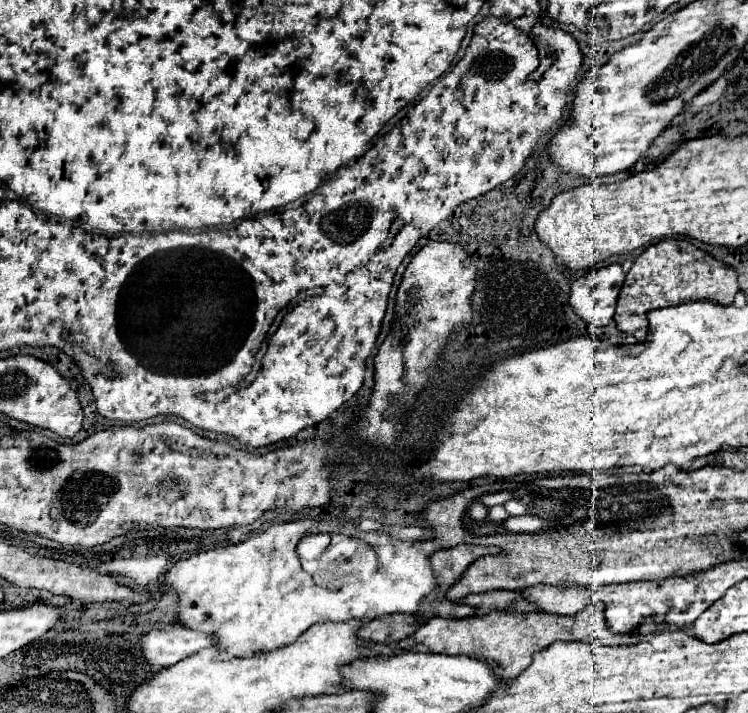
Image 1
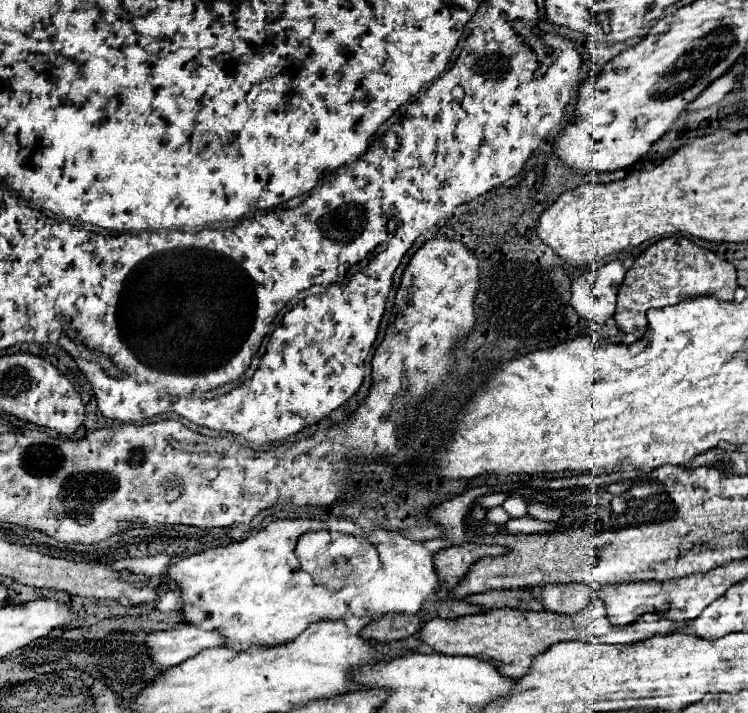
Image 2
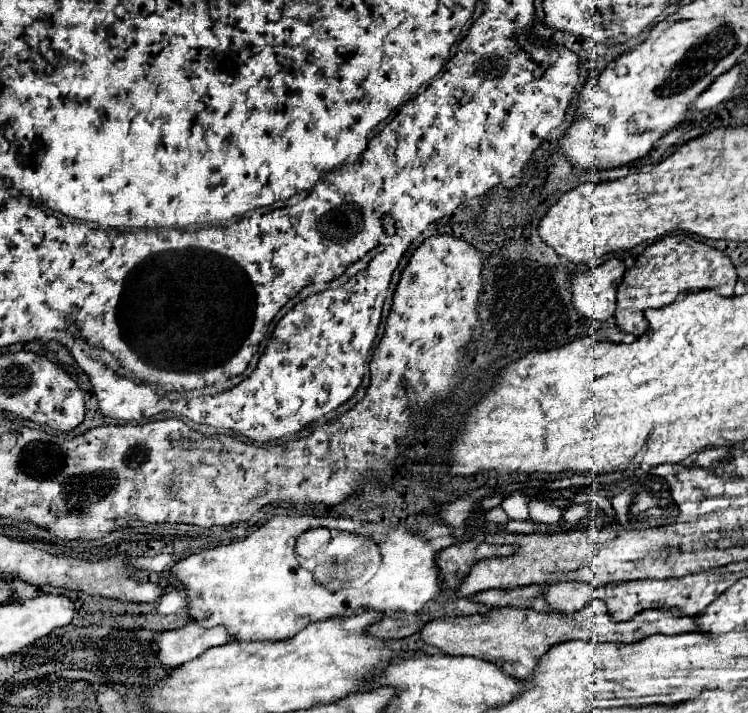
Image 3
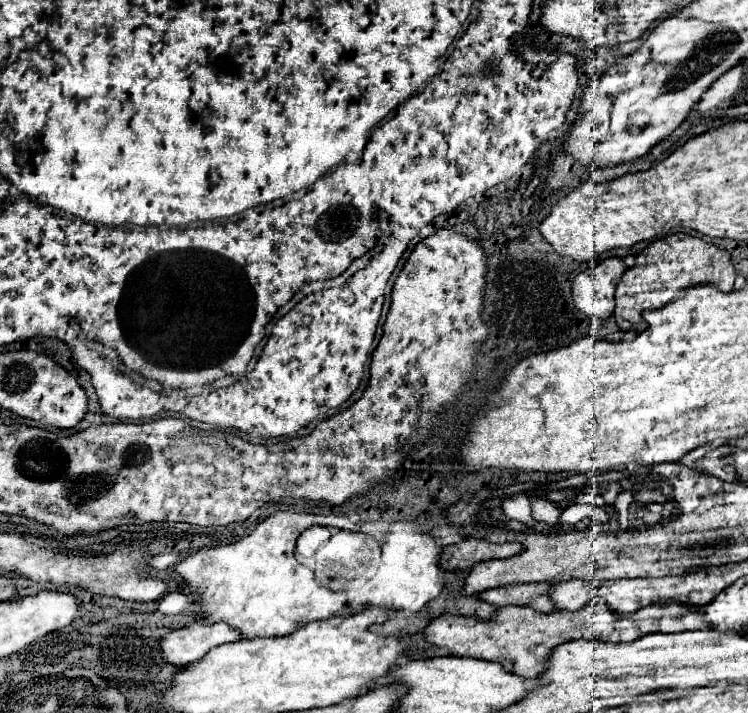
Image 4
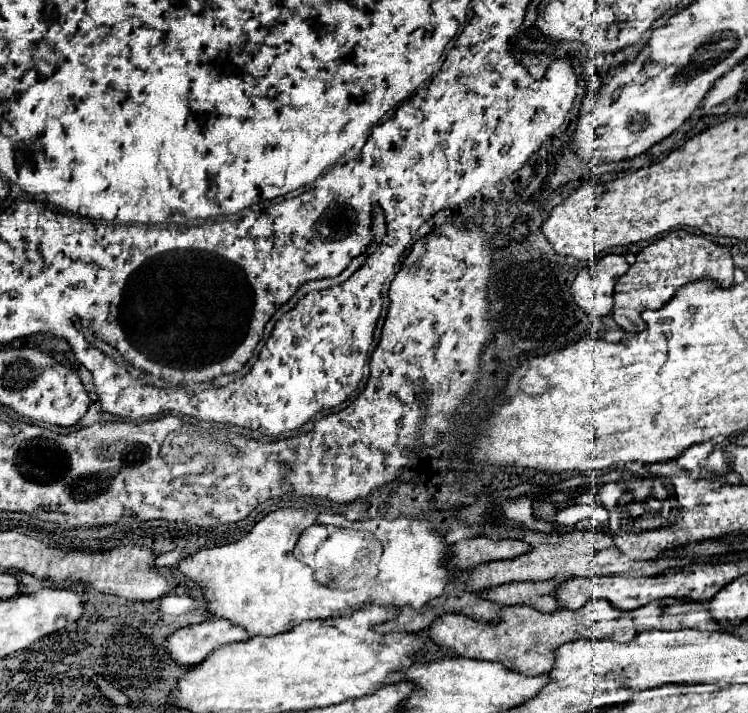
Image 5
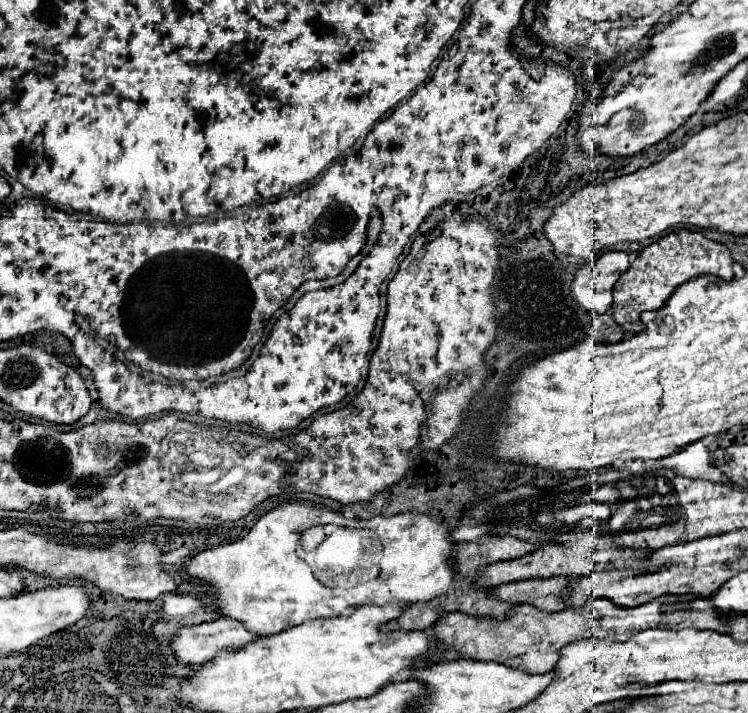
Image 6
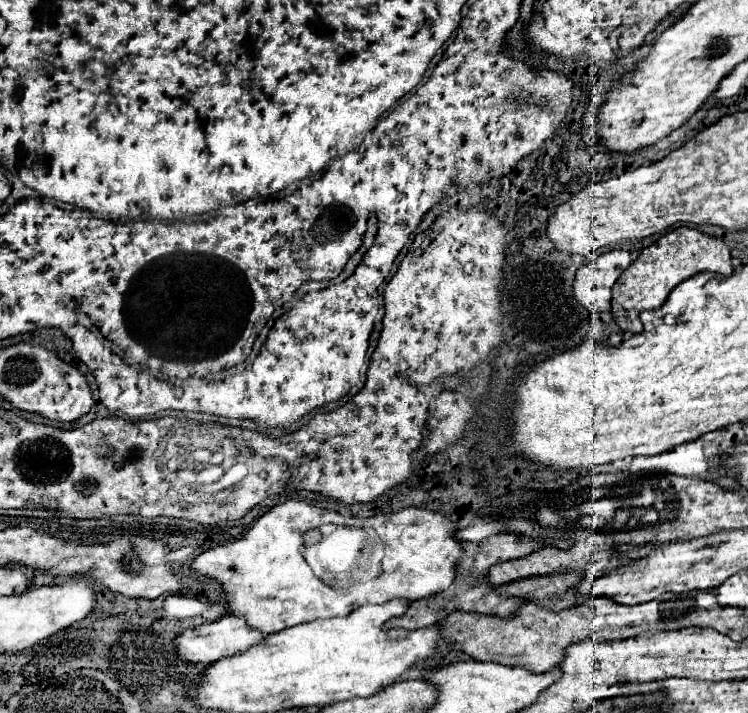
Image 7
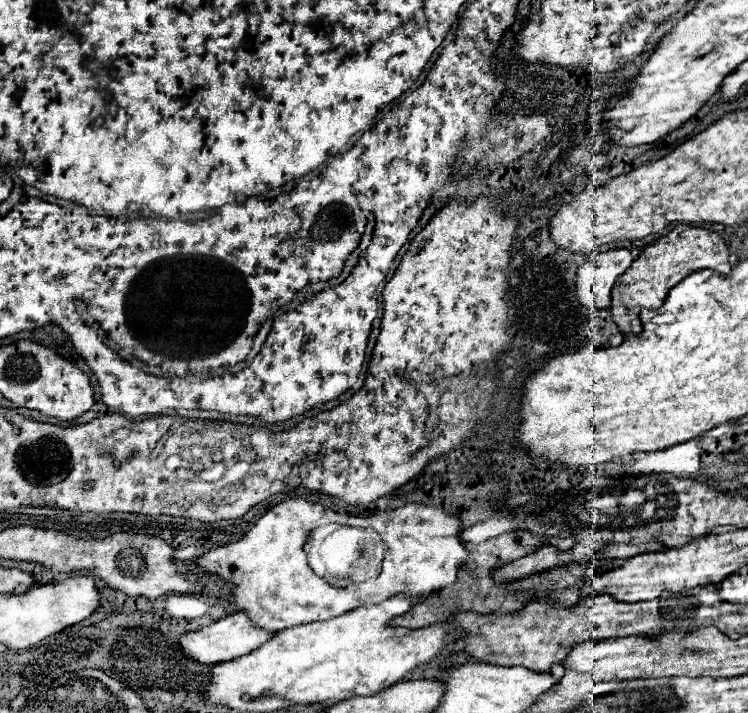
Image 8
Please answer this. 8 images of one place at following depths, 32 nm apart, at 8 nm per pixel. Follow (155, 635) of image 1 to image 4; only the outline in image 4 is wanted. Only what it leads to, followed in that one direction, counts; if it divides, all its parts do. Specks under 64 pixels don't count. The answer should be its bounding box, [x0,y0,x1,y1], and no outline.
[160,622,240,668]

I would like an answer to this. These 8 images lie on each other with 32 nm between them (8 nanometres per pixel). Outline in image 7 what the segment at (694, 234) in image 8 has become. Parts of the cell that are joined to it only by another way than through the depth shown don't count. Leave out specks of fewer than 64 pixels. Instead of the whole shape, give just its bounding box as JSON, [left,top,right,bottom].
[612,226,732,310]

